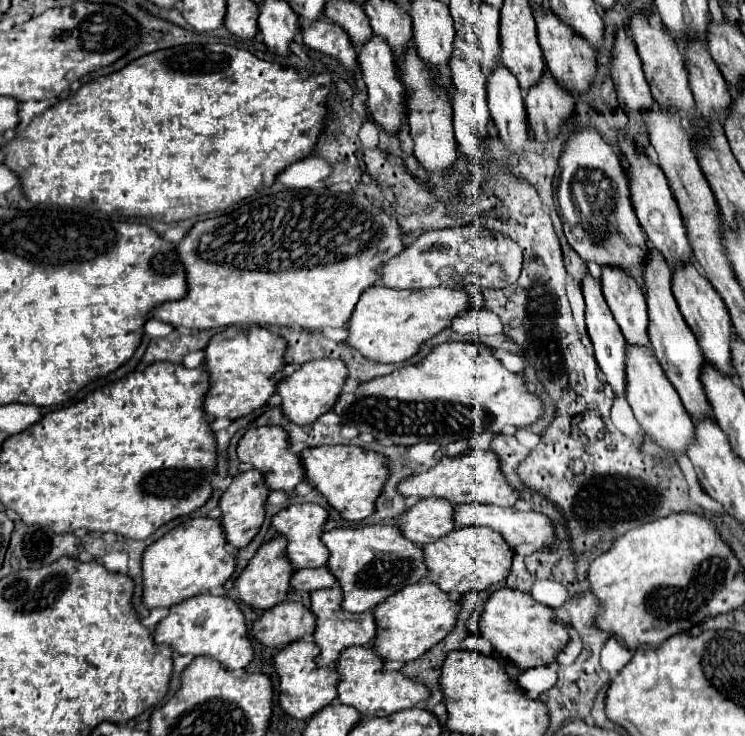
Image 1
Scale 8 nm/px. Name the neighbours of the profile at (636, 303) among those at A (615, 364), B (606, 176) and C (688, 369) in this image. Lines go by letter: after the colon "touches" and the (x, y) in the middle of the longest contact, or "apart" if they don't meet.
A: touches (612, 314)
B: touches (622, 271)
C: touches (647, 312)

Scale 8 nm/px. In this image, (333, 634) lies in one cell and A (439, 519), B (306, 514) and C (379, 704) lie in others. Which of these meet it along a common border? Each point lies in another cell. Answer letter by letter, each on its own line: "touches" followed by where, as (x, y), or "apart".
A: apart
B: apart
C: touches (350, 646)

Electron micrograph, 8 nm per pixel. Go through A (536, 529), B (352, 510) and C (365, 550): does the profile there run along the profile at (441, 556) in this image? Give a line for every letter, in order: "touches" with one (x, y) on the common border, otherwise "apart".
A: touches (491, 528)
B: apart
C: touches (424, 561)

